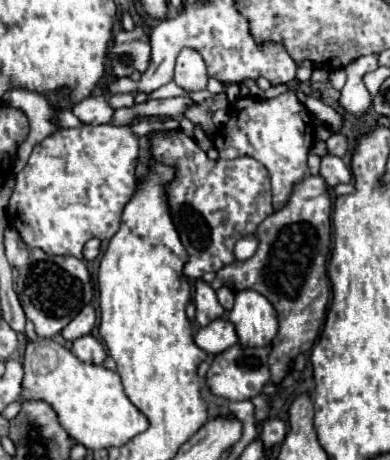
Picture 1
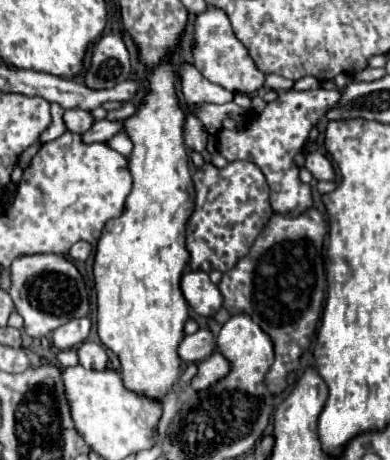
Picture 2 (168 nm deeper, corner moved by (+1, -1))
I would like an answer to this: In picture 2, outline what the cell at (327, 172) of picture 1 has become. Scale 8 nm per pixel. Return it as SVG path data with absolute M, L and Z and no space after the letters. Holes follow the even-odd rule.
M308 153L306 155L306 167L308 171L318 179L318 181L334 181L336 179L336 171L332 161L322 155L322 153Z

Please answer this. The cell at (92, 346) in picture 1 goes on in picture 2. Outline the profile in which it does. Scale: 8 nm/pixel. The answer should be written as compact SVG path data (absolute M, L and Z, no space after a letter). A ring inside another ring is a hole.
M84 341L78 347L78 361L86 369L98 369L98 371L102 371L108 365L108 355L106 355L106 349L102 345L92 343L92 341Z

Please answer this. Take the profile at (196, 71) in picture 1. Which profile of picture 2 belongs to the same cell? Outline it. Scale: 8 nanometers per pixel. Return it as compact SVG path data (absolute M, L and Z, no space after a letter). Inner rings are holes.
M182 61L178 77L180 77L180 87L186 103L228 103L234 97L234 93L210 83L188 61Z

